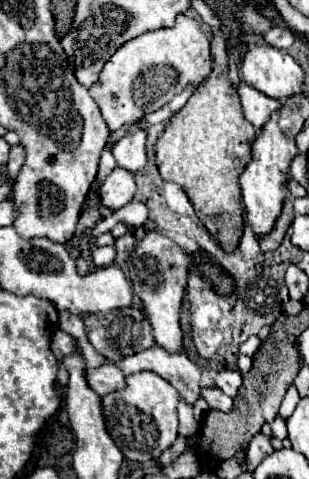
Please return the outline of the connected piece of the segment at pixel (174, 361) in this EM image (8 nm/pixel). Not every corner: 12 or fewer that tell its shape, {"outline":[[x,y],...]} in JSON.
{"outline":[[160,346],[116,362],[126,374],[150,370],[184,402],[200,398],[200,368]]}

